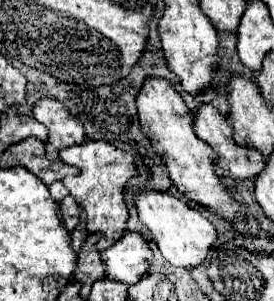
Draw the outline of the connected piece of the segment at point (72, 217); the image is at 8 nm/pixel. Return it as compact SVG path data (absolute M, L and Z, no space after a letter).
M67 196L67 198L61 200L59 210L61 210L61 214L63 214L63 224L65 224L65 228L71 232L71 230L77 226L77 222L79 222L79 206L77 206L77 202L75 202L71 196Z

